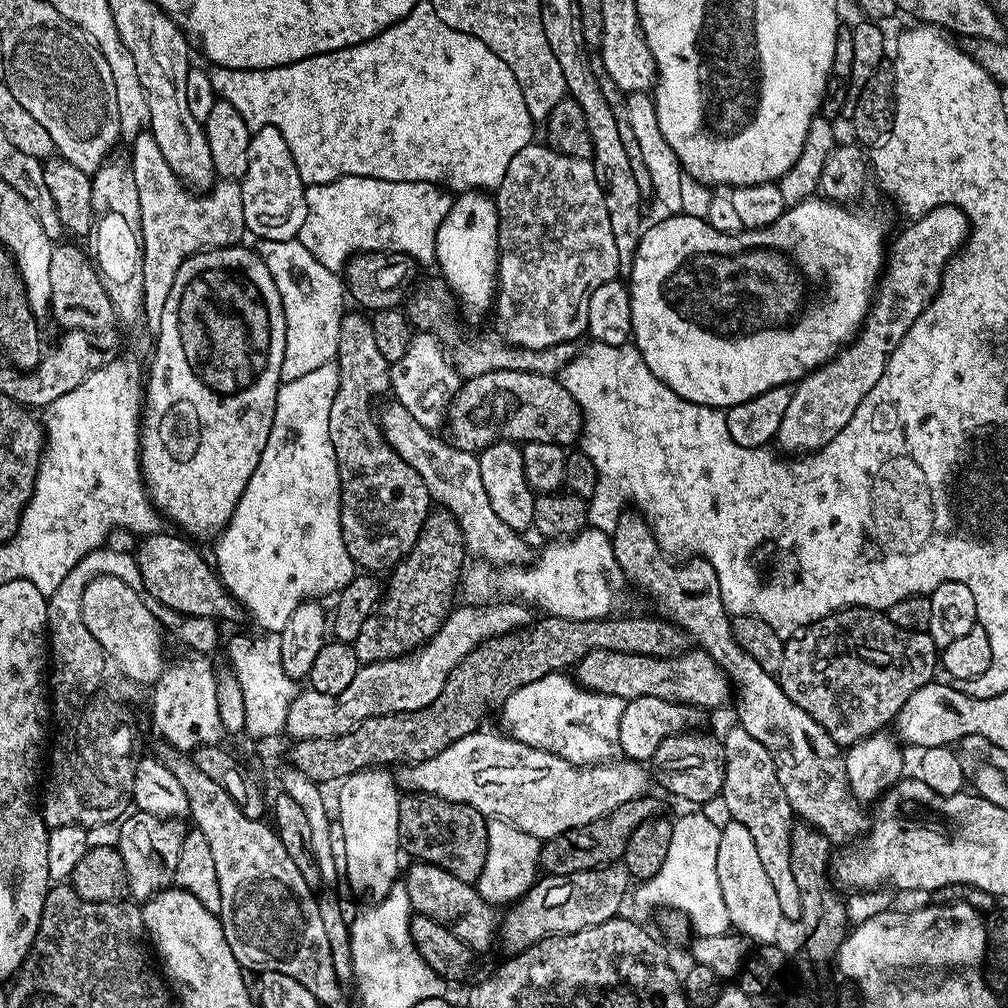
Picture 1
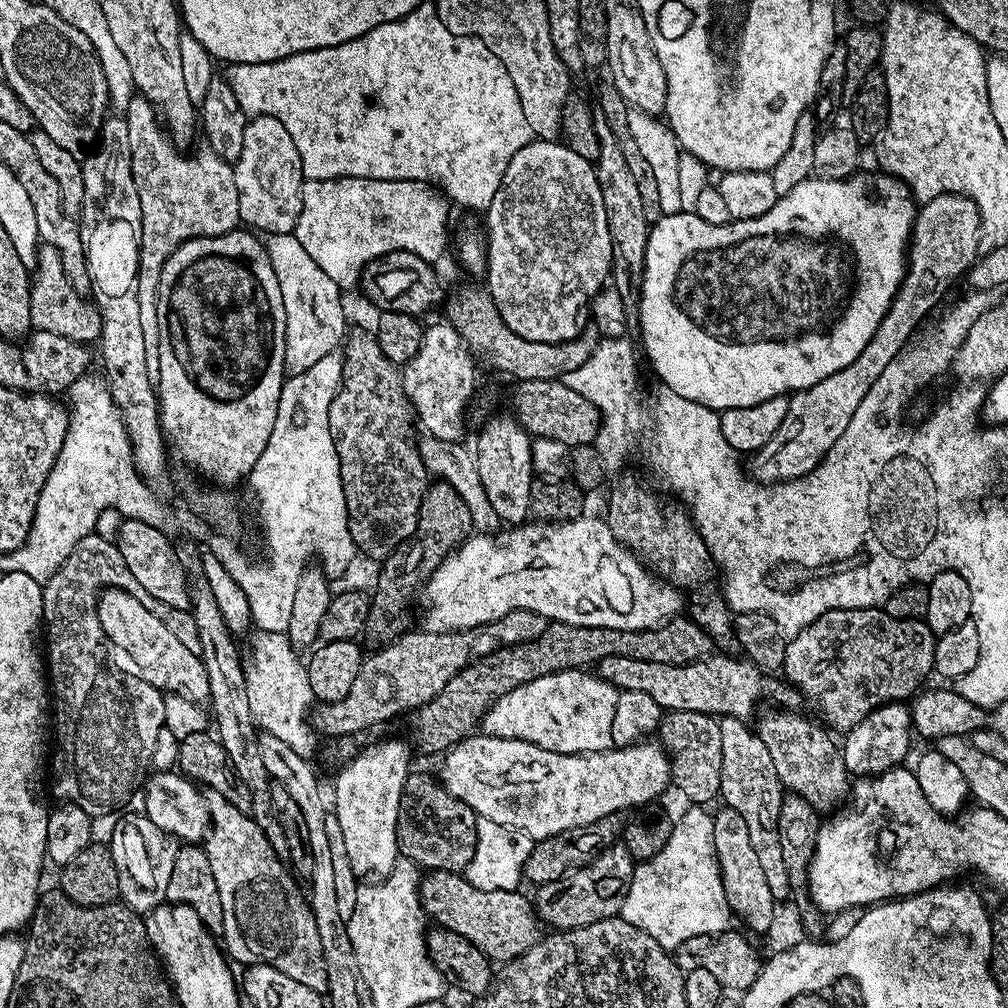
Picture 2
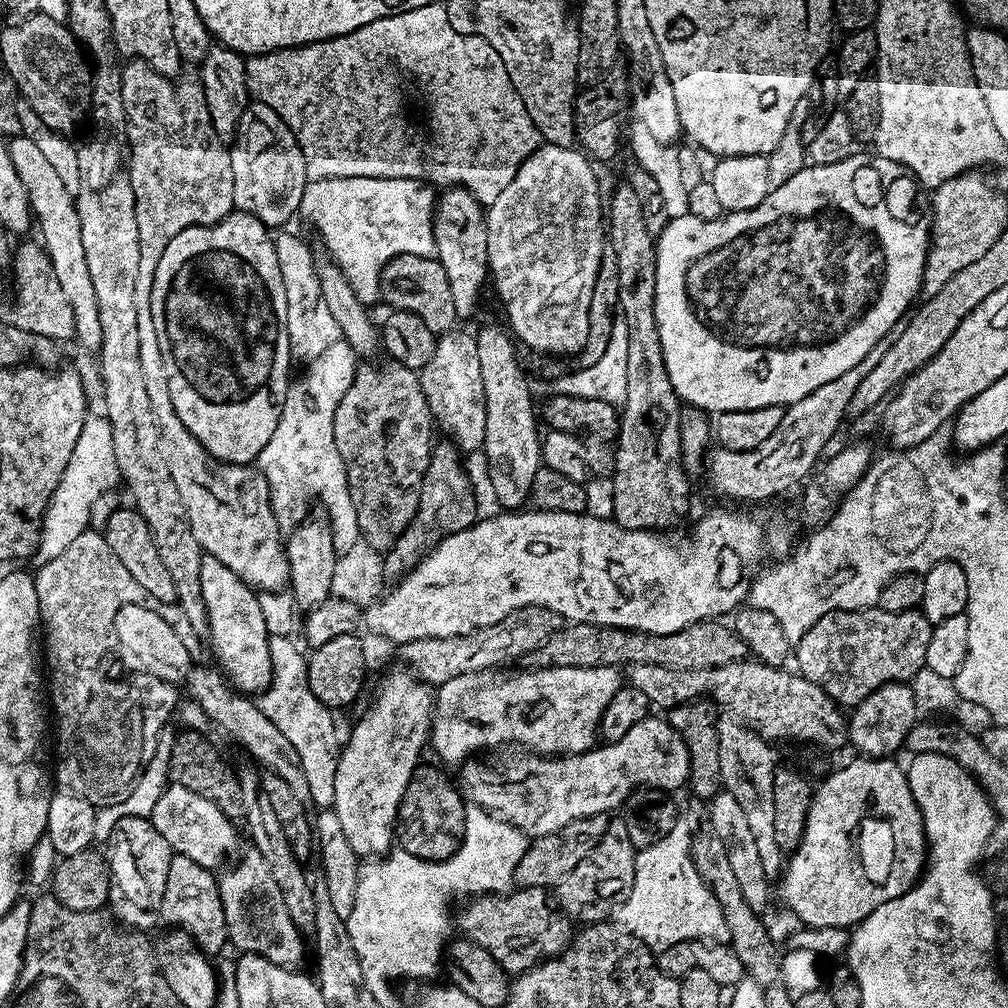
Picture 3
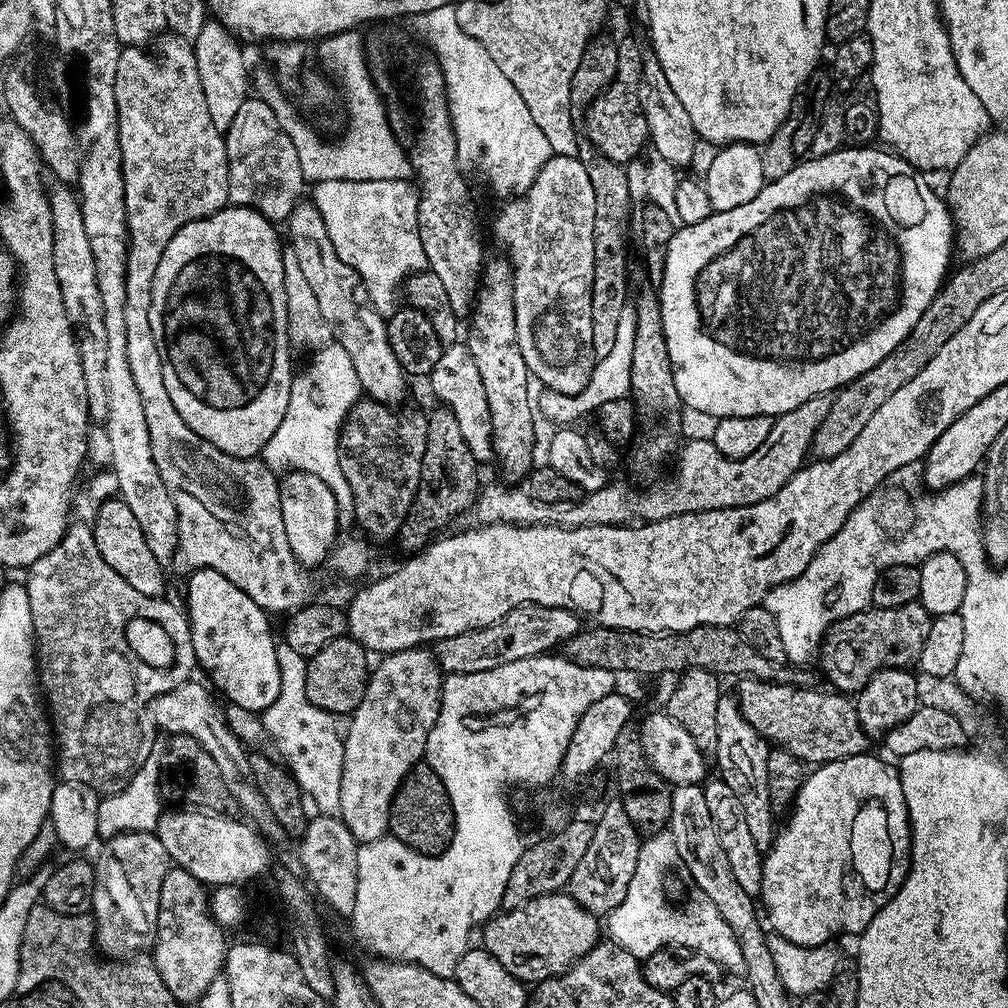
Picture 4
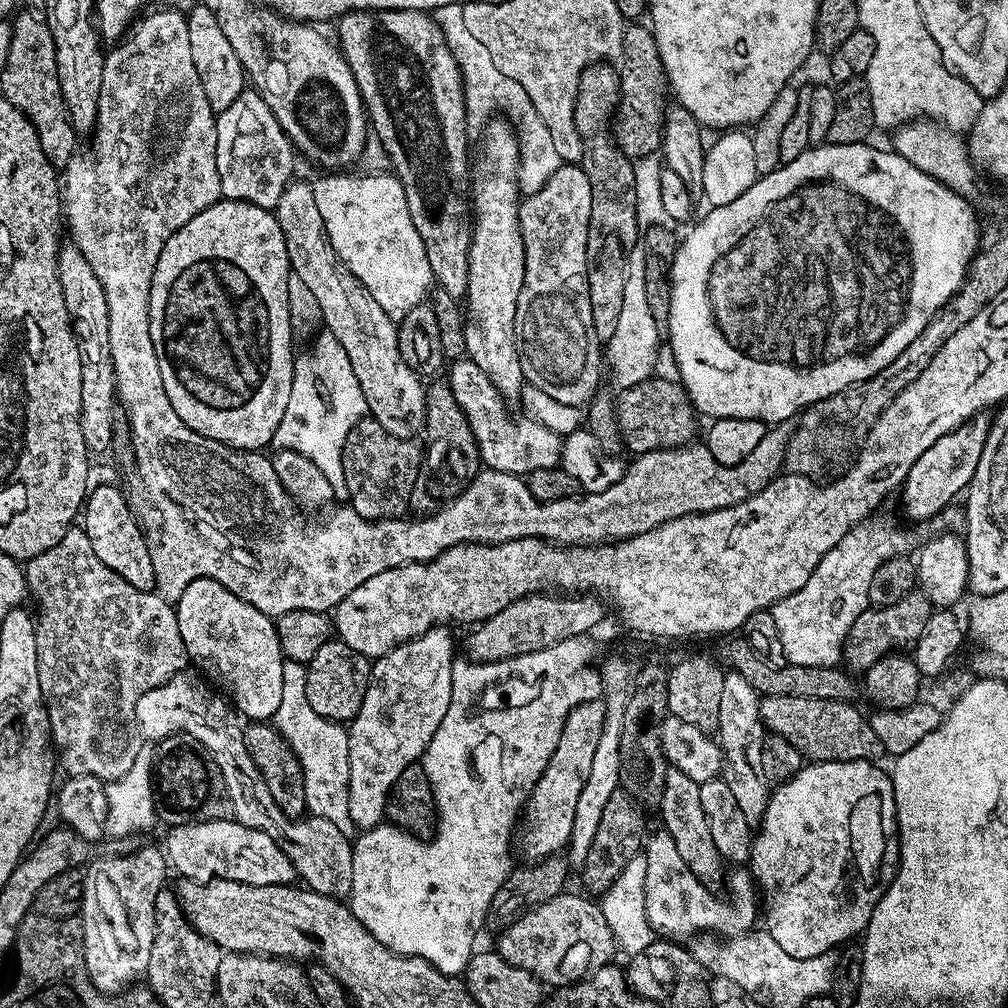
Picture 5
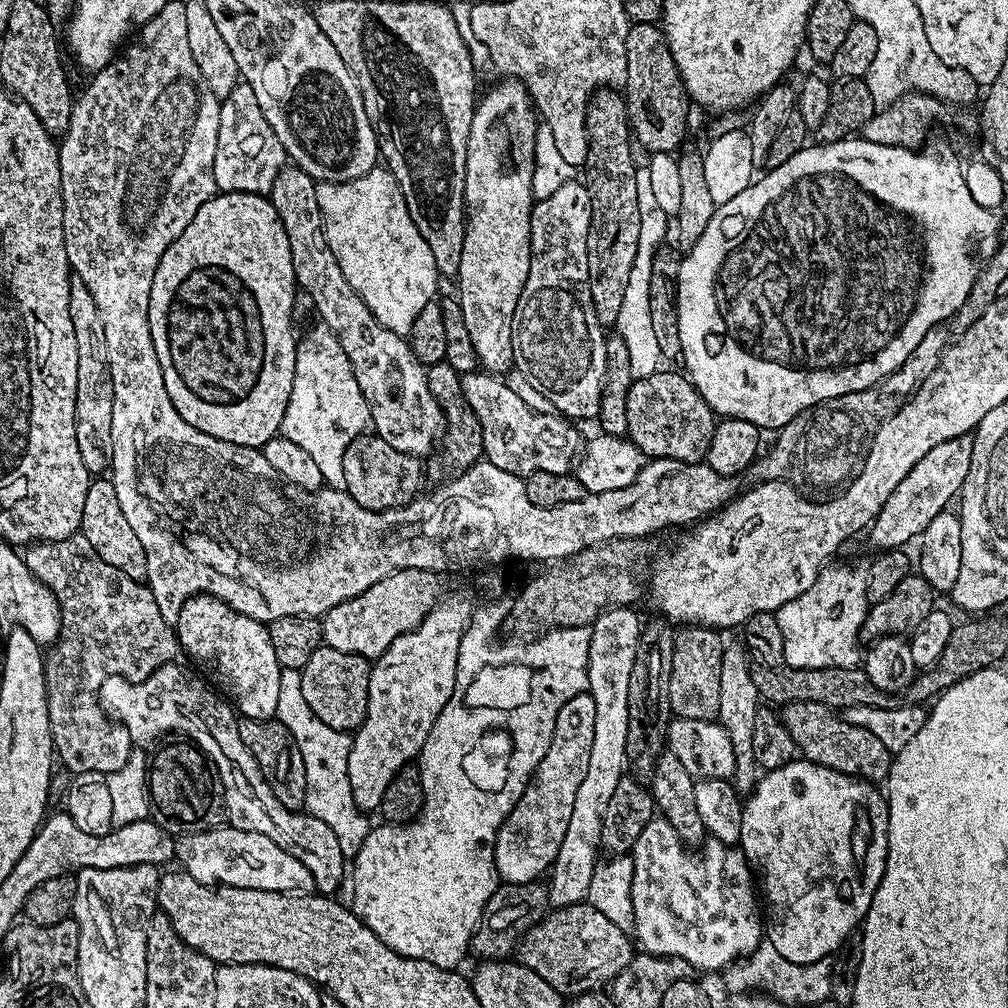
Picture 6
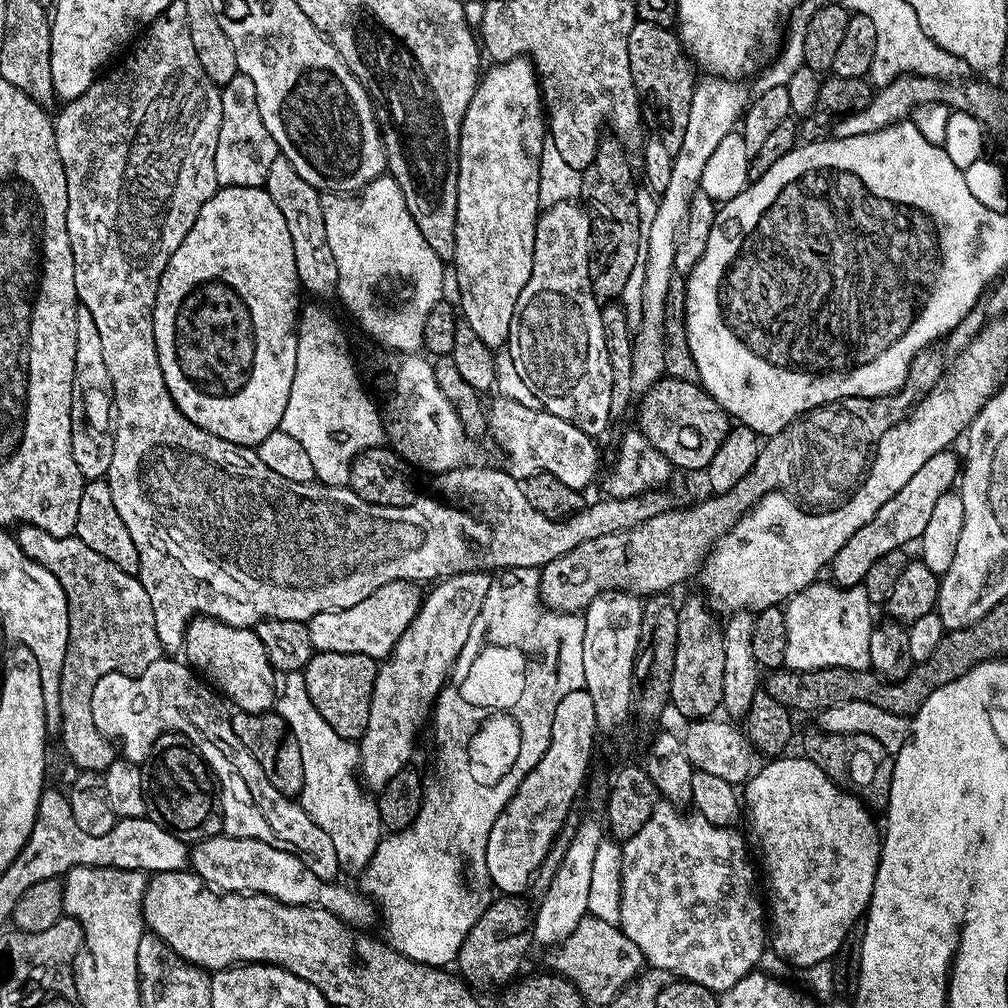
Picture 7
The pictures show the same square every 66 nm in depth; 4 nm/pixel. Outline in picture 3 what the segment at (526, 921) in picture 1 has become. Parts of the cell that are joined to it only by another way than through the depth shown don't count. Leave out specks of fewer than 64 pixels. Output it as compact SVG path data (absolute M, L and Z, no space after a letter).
M616 818L609 823L604 835L593 843L590 854L570 870L554 889L554 904L569 920L587 926L604 922L626 902L634 886L637 849L630 842L623 819Z

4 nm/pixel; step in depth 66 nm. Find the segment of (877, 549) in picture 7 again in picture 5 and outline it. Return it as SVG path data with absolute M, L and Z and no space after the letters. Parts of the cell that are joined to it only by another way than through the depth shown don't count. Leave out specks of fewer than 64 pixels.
M987 411L972 416L962 426L955 428L950 434L938 438L904 479L904 512L912 520L928 520L936 516L956 495L963 493L974 478L974 470L978 470L978 462L982 459L982 446L986 446L988 431L992 425L992 416Z

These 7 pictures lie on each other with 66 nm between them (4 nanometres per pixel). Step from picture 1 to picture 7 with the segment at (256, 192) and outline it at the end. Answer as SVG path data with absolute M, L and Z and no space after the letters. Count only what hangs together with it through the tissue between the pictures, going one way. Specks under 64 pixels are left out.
M238 74L230 78L230 82L223 84L220 88L220 97L222 126L218 130L216 147L216 183L230 188L234 186L263 188L266 174L270 174L270 166L278 159L278 149L274 138L270 138L270 130L266 130L266 122L262 122L262 114L258 114L254 82Z

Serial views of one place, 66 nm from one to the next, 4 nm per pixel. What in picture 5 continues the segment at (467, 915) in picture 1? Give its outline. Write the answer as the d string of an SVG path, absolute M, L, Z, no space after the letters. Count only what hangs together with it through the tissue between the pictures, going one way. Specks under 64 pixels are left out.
M565 890L537 908L529 908L499 933L500 941L494 944L495 951L510 962L510 966L526 970L541 985L552 984L553 989L577 984L593 970L611 965L612 955L618 952L616 939L610 926L606 926L601 905L584 896L575 896L571 890Z

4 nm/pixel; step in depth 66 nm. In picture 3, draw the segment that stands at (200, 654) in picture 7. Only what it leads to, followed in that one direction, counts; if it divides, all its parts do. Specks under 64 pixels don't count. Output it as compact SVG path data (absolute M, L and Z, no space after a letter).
M203 553L200 558L202 598L207 608L208 640L225 679L241 693L259 694L272 681L269 642L266 620L262 615L261 602L255 589L238 577L218 558Z

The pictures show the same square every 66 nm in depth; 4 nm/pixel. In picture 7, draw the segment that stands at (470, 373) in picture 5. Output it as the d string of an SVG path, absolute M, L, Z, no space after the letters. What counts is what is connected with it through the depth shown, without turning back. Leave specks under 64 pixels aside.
M497 395L495 399L493 404L487 405L488 432L493 442L500 444L501 450L508 455L506 471L515 480L523 482L534 474L545 472L554 474L554 478L562 478L566 486L584 490L595 478L597 441L593 437L578 430L578 426L569 420L558 418L541 407L528 409L502 395Z

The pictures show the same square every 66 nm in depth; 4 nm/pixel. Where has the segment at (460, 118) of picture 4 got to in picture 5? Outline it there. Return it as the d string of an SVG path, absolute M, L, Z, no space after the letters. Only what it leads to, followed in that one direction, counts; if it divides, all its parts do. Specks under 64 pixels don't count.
M453 2L450 6L442 6L434 13L436 24L442 30L446 42L460 67L460 77L464 80L464 105L468 115L468 127L480 130L493 119L495 112L505 112L507 119L514 125L518 133L518 151L520 153L520 171L518 183L524 196L533 196L546 186L546 182L559 170L562 161L558 158L558 150L554 150L554 142L550 139L550 130L546 130L546 122L538 118L530 98L524 95L511 80L494 66L494 58L490 58L490 50L470 34L464 21L464 4Z

